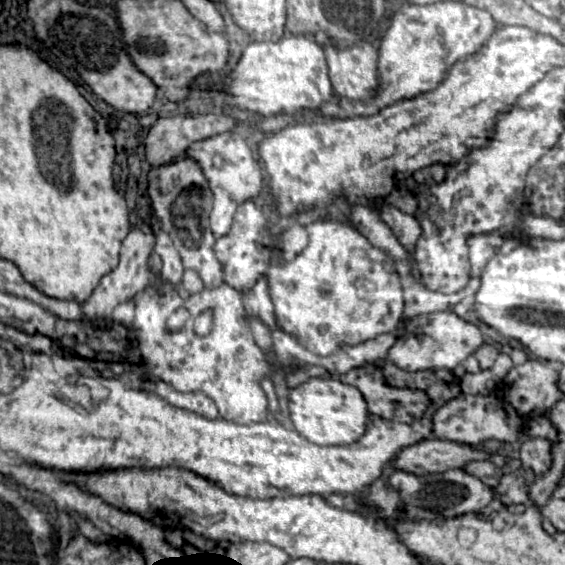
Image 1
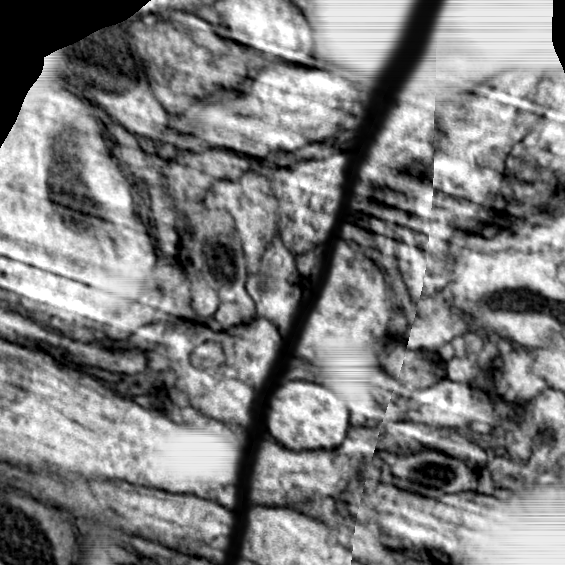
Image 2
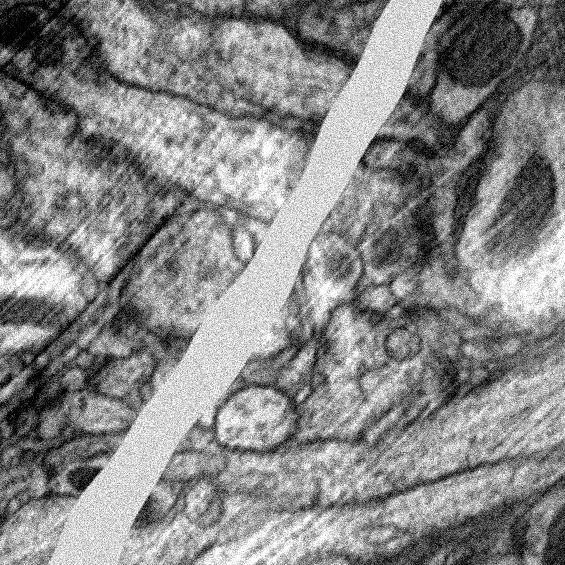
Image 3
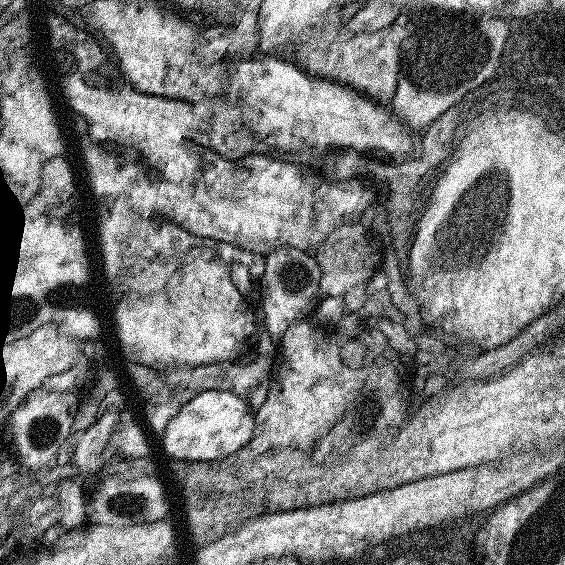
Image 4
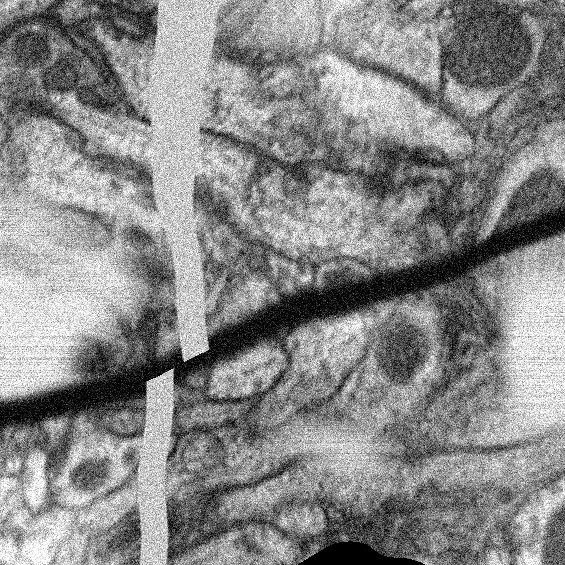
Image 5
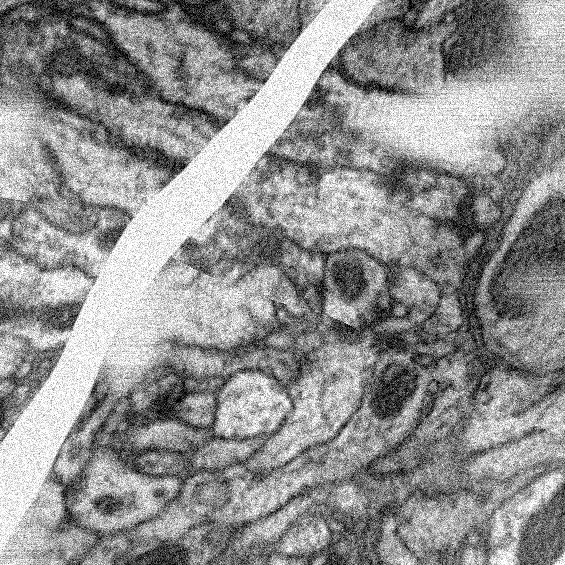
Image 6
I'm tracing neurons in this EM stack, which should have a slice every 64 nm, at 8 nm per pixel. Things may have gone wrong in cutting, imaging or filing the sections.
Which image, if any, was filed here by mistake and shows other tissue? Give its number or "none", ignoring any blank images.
none

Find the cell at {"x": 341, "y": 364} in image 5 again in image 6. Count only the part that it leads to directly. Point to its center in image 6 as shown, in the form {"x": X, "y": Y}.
{"x": 325, "y": 396}

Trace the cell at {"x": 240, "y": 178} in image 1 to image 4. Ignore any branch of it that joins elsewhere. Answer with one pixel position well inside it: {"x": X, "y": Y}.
{"x": 334, "y": 202}

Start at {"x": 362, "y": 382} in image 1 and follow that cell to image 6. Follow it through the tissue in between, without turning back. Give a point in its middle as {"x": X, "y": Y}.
{"x": 198, "y": 410}

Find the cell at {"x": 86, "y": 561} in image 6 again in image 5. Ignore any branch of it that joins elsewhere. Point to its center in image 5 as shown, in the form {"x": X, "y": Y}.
{"x": 69, "y": 559}

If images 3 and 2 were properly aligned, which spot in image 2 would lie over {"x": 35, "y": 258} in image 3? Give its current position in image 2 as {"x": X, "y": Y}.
{"x": 491, "y": 247}

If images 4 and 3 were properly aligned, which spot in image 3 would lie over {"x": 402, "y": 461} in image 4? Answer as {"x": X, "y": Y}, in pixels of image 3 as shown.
{"x": 444, "y": 453}

